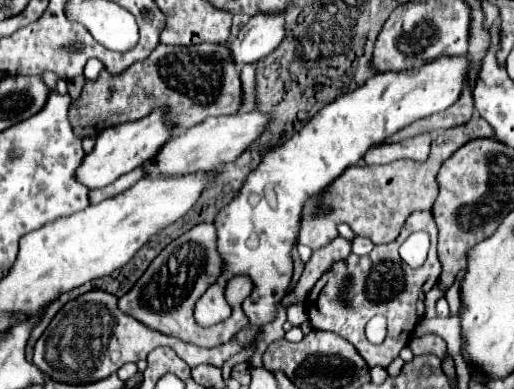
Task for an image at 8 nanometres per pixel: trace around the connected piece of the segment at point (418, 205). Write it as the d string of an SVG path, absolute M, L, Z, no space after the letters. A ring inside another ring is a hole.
M471 119L469 123L465 125L459 125L459 127L451 127L447 131L441 131L437 135L437 139L433 141L431 145L431 153L425 161L413 161L413 159L397 159L397 161L391 161L387 165L365 165L365 167L349 167L343 177L339 177L335 183L331 183L331 187L323 193L323 195L317 195L315 199L309 199L307 201L307 207L303 211L303 223L301 223L301 231L299 231L299 243L303 245L309 245L313 251L325 247L327 243L331 243L335 237L337 237L337 225L339 223L353 223L353 231L355 235L361 235L361 237L369 237L373 243L389 243L393 241L407 215L411 215L411 211L429 211L431 209L431 203L435 201L435 175L441 167L441 163L453 155L461 145L465 145L467 141L471 139L477 139L477 137L493 137L495 131L489 127L489 123L485 119Z

